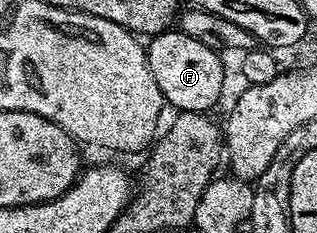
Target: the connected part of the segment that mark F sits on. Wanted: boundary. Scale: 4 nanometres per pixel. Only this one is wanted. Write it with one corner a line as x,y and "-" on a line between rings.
170,29
161,35
152,36
147,43
147,54
149,56
149,68
151,77
155,77
155,85
163,93
166,104
178,112
183,111
203,111
212,112
212,107
221,99
221,90
225,87
225,67
221,64
222,56
218,52
212,51
203,41
194,41
193,38
187,37
179,29

